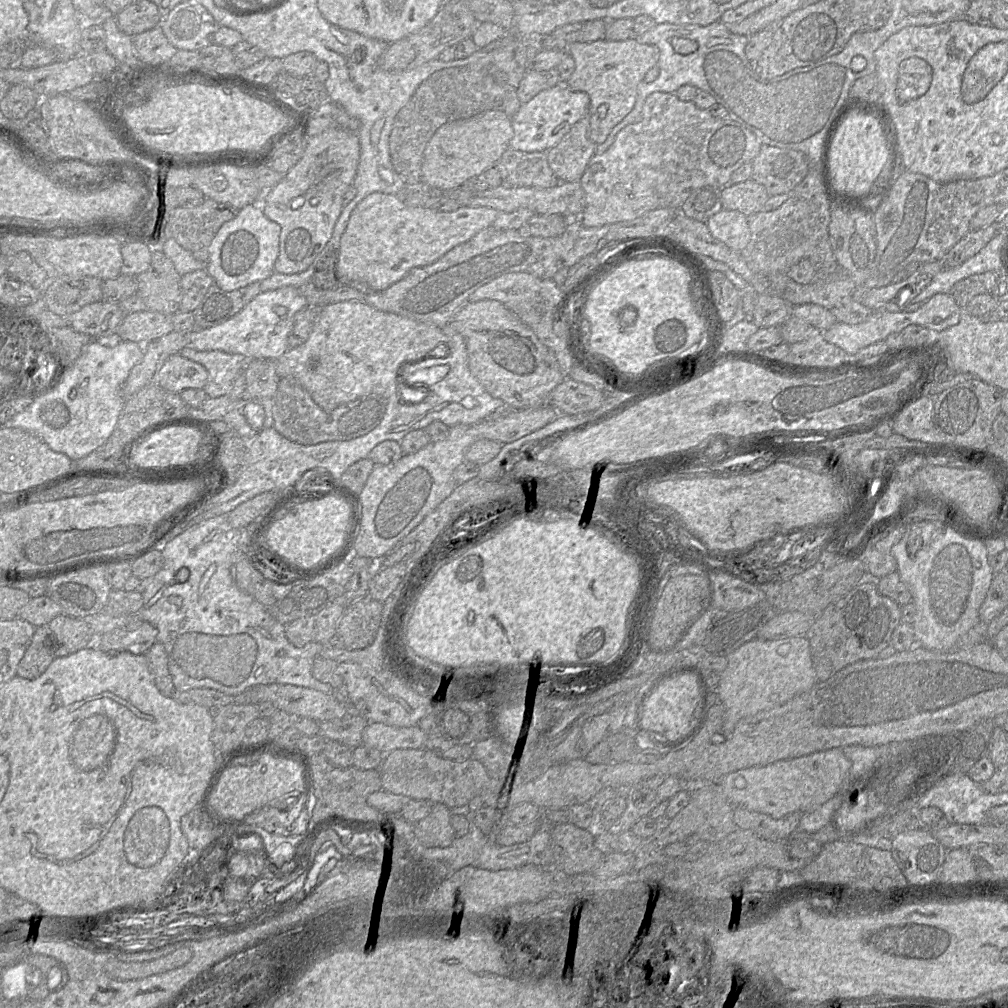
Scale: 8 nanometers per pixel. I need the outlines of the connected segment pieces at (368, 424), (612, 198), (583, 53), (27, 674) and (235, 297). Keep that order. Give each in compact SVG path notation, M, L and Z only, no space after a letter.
M292 377L280 379L273 397L273 427L285 438L301 445L328 441L347 441L373 430L382 420L387 400L376 393L339 405L331 412L320 408L309 393Z
M654 92L646 98L639 121L627 125L616 135L613 144L604 153L594 154L590 159L579 180L585 195L585 208L578 219L585 227L599 227L605 224L633 220L648 211L658 208L680 209L689 195L700 187L708 185L717 188L725 187L736 169L745 163L752 162L759 154L761 145L753 132L729 119L728 115L725 118L717 118L712 116L709 110L698 108L693 101L681 101L675 93Z
M599 39L594 42L573 42L566 52L575 61L575 70L565 84L574 91L589 95L589 138L596 145L603 143L611 130L633 108L638 84L646 73L658 63L656 45L641 44L635 39L621 41Z
M49 626L36 627L32 641L18 664L17 675L25 679L35 679L46 671L54 659Z
M254 282L232 291L224 291L213 283L193 311L195 328L210 328L227 321L240 312L260 292L260 282Z

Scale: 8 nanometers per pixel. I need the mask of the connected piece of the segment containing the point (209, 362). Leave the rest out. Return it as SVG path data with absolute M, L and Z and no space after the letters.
M184 347L179 353L206 368L208 378L203 389L211 398L227 395L237 376L241 372L245 372L249 360L242 354L227 353L220 350L197 351Z

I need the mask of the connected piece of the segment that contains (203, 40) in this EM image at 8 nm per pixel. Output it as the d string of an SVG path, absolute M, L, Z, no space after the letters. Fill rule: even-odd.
M182 2L162 19L160 27L169 43L177 50L199 51L212 44L212 36L221 26L202 5Z

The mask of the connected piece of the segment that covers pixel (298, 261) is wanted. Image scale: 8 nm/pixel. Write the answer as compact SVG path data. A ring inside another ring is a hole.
M329 127L320 134L306 138L300 160L285 174L281 181L267 191L264 215L281 227L279 254L274 271L294 274L306 270L330 240L335 223L343 208L343 195L356 175L360 158L360 142L356 133L338 127Z

